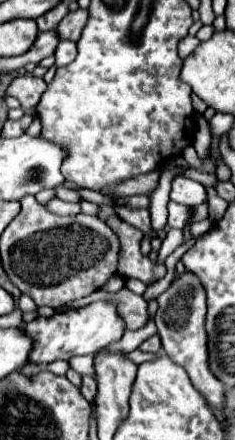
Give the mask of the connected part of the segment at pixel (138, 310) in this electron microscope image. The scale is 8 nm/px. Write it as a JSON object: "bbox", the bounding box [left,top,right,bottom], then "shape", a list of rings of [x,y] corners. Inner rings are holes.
{"bbox":[56,287,149,329],"shape":[[[127,287],[121,289],[119,293],[103,293],[95,291],[91,295],[82,299],[74,300],[68,304],[56,308],[57,313],[66,312],[69,309],[79,308],[95,301],[115,301],[119,315],[123,317],[127,329],[141,329],[149,321],[149,311],[147,311],[147,301],[141,295],[135,295]]]}

